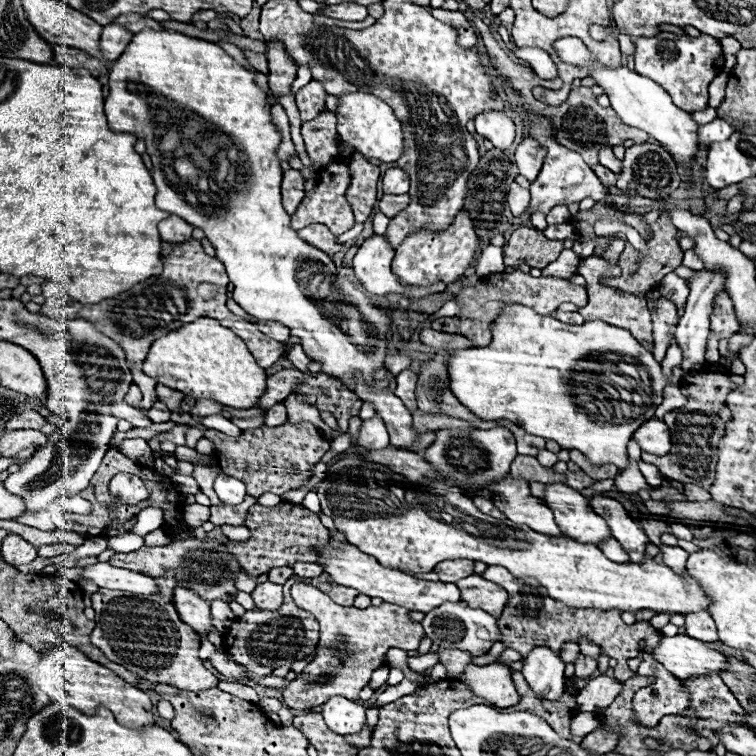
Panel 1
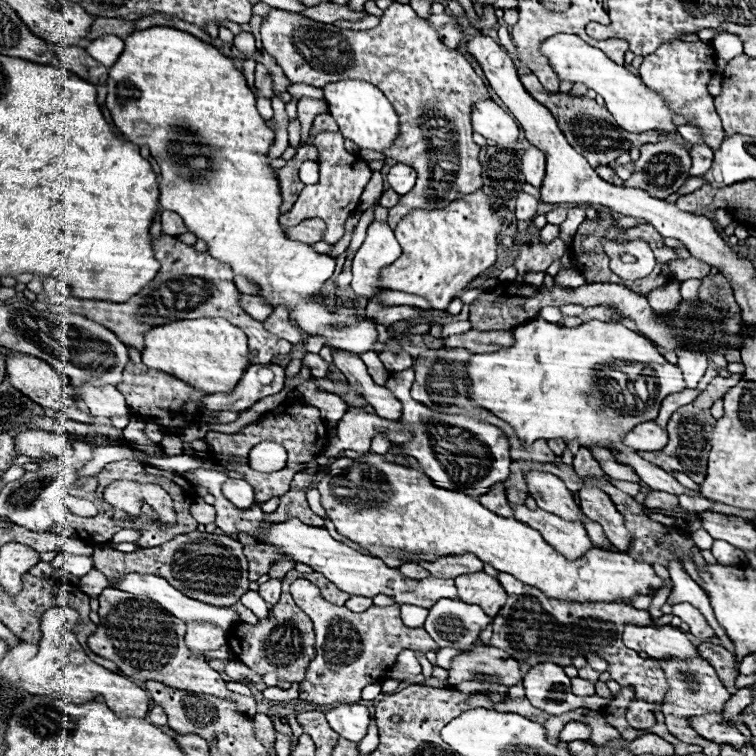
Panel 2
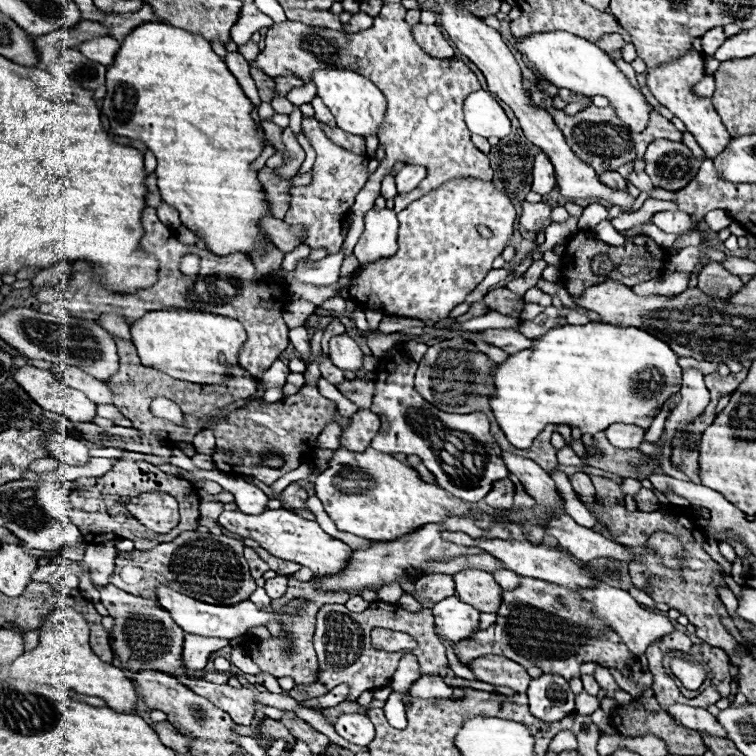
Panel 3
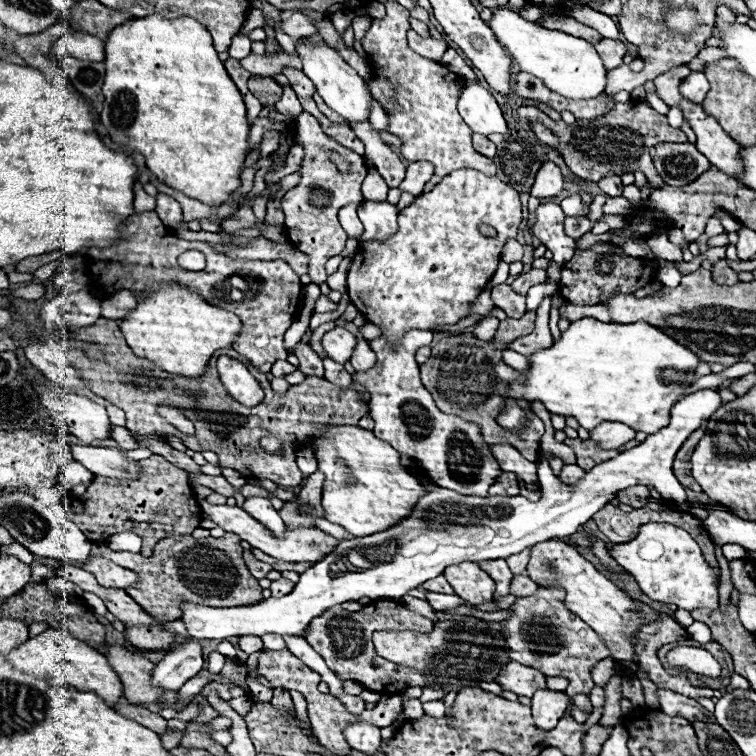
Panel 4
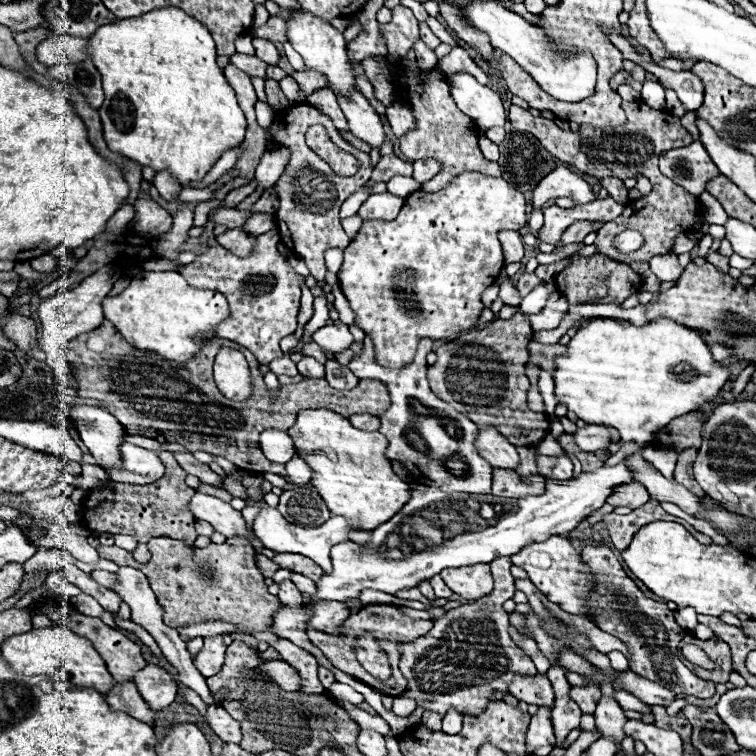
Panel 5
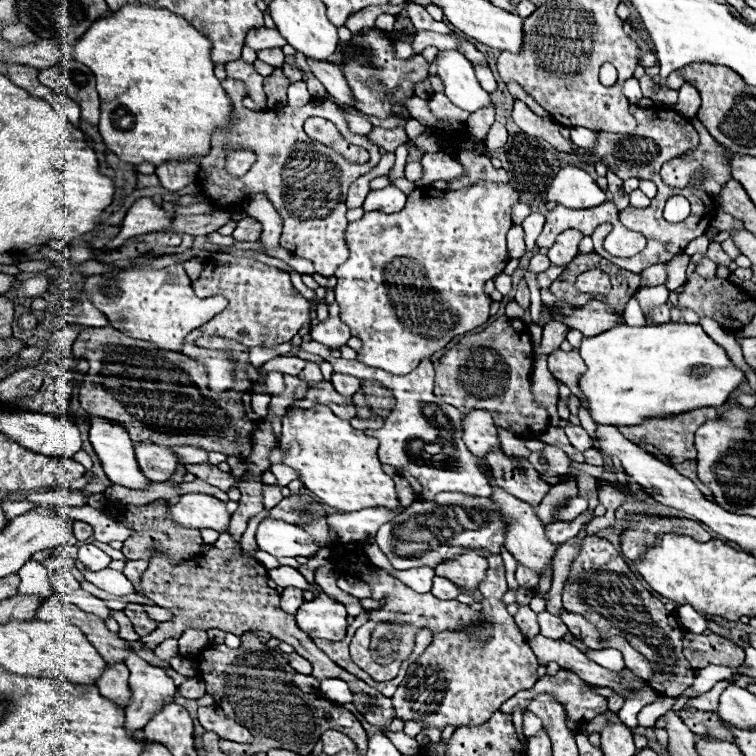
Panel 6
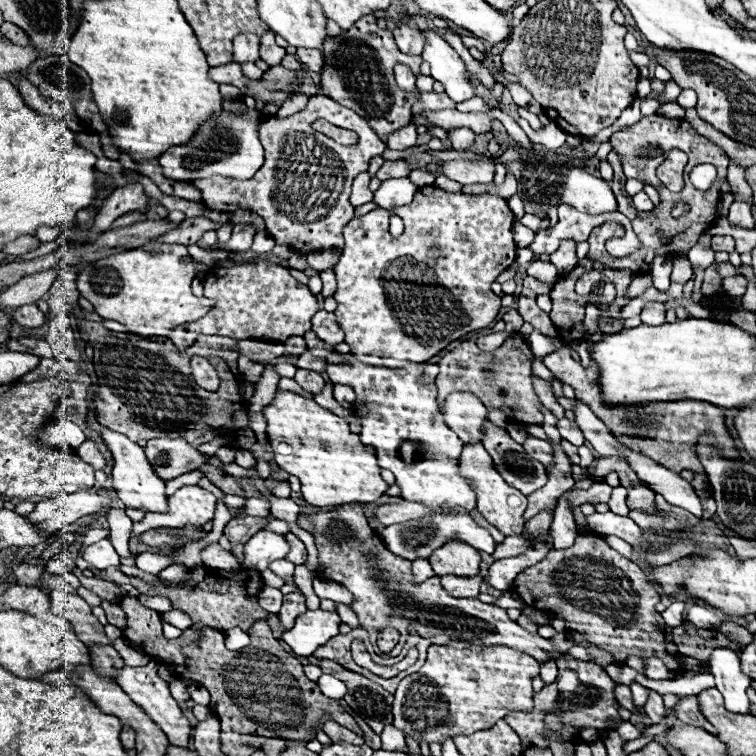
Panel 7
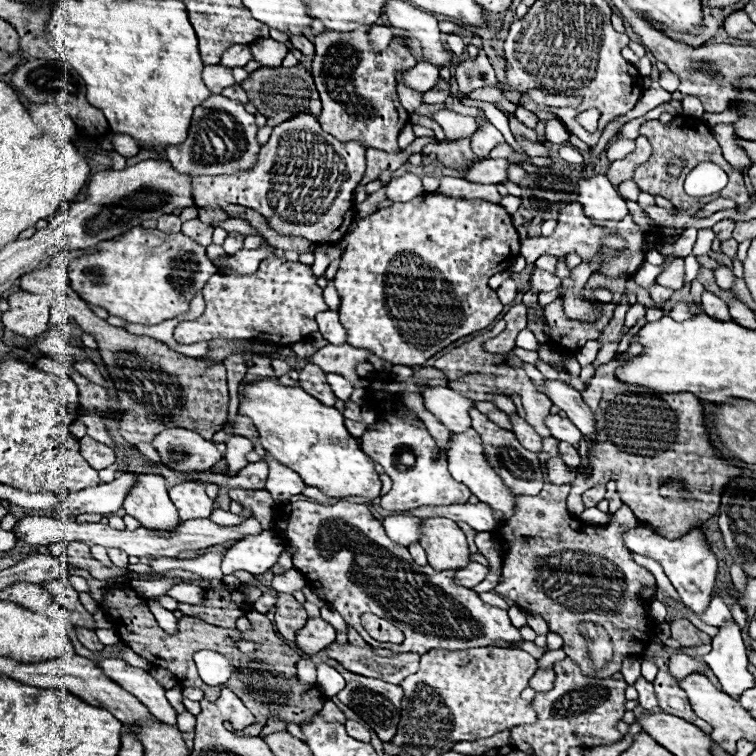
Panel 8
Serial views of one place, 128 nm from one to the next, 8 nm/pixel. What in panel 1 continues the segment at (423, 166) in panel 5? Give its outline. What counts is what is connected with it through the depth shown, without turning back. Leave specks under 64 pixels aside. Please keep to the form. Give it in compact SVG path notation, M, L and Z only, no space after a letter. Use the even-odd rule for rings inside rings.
M400 168L386 170L382 178L382 190L384 194L406 194L410 188L410 176Z

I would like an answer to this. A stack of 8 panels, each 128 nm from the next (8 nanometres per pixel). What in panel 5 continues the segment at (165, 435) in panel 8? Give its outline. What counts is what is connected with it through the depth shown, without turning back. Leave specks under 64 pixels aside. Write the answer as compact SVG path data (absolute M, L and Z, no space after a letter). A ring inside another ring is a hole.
M124 442L120 446L120 452L122 452L124 466L114 468L114 470L106 470L114 482L150 484L150 482L156 482L160 476L164 476L166 468L156 452L128 444L128 442Z

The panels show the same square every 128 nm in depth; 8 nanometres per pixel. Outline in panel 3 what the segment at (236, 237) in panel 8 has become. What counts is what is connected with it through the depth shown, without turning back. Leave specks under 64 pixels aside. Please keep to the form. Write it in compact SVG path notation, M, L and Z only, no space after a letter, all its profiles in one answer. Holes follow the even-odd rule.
M262 168L258 174L260 174L260 180L264 180L262 186L266 192L268 206L270 206L270 216L282 220L288 210L288 204L290 204L288 190L292 188L292 184L288 180L272 174L272 168Z

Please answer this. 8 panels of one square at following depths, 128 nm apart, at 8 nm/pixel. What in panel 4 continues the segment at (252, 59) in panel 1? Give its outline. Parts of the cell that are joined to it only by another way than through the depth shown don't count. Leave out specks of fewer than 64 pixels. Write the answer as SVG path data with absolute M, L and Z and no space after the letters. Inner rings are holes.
M252 76L248 82L252 94L262 102L262 104L276 104L282 96L282 86L274 82L272 78L264 76Z

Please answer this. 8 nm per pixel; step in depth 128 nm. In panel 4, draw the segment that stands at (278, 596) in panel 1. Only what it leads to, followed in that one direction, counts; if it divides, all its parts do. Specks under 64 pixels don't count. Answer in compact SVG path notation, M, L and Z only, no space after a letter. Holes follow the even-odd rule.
M280 578L280 580L274 580L274 582L272 582L270 592L272 592L272 596L286 596L288 592L292 592L294 586L296 586L294 582L290 582L290 580L286 580L286 578Z

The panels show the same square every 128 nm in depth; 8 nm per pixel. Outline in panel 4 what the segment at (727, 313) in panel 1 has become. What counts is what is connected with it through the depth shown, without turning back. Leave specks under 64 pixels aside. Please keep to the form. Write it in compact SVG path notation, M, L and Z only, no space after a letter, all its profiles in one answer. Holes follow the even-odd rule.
M718 260L716 264L712 264L712 278L718 284L736 284L738 282L738 274L728 266L726 260Z

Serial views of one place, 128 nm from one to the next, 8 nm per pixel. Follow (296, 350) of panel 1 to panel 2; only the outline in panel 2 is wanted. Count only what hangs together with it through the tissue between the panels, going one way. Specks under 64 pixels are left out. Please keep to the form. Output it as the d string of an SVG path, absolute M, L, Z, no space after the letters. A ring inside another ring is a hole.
M306 352L306 356L304 356L304 360L302 360L308 368L310 368L310 372L312 372L312 376L314 378L326 378L326 374L328 374L328 362L324 362L318 354L312 354L312 352Z

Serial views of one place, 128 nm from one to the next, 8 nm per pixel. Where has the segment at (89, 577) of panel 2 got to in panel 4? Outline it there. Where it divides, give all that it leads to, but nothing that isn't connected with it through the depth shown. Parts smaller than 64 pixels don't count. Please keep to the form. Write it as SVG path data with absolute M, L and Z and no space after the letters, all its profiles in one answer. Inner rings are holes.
M86 558L82 564L84 564L82 568L88 570L88 572L92 572L102 586L126 590L130 586L140 584L138 574L134 574L132 570L122 568L118 564L112 564L110 560L104 560L104 558Z

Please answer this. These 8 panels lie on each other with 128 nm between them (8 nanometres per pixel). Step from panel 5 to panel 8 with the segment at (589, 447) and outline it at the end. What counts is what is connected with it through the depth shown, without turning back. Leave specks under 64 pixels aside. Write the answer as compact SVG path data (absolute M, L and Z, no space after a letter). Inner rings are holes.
M548 414L544 422L550 428L552 436L560 442L568 442L568 444L576 446L582 440L582 432L568 418L562 418L558 414Z

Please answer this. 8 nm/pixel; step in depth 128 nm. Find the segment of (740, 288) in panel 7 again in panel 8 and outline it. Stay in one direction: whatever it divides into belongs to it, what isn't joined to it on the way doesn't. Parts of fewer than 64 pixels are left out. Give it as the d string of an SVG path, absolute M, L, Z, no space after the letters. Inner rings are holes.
M718 266L712 272L714 272L714 278L716 278L716 282L718 282L718 286L722 290L730 290L732 288L732 272L730 272L728 266Z

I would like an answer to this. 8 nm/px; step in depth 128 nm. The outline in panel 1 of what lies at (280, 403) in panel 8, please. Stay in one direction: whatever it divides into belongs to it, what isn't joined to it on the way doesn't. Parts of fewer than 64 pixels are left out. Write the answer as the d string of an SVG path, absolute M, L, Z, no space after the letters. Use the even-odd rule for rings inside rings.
M342 458L328 468L328 476L318 484L316 492L322 504L322 512L330 516L336 528L346 536L346 540L358 546L362 552L374 556L382 566L396 568L406 574L430 572L438 562L444 560L476 560L486 562L488 566L504 566L516 578L534 578L546 590L548 596L568 604L572 608L598 608L598 610L612 610L618 608L622 612L636 612L636 610L656 610L668 614L688 614L708 608L708 598L700 584L684 574L672 572L666 564L658 564L654 560L644 562L628 562L618 564L608 560L594 544L580 544L572 538L552 538L530 530L524 524L514 524L510 520L496 520L488 514L482 514L474 504L472 498L464 496L462 492L450 492L450 486L442 482L408 482L404 476L394 474L384 464L368 462L362 458ZM434 508L444 514L452 514L450 522L434 516Z

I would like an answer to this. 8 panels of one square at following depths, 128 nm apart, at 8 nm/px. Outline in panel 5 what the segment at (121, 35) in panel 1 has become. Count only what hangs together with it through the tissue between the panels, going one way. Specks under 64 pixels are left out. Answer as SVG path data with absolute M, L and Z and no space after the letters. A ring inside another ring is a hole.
M52 34L36 48L36 60L46 66L56 66L64 62L82 62L86 60L86 40L74 38L68 34Z

